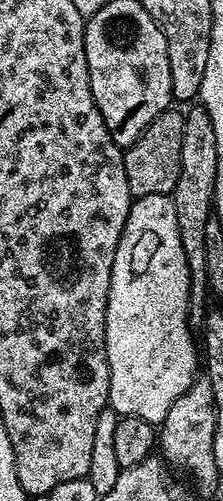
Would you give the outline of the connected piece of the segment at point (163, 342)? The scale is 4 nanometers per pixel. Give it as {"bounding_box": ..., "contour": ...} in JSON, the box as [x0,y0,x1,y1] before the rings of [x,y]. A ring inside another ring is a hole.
{"bounding_box":[106,194,200,424],"contour":[[[168,194],[134,198],[130,204],[128,220],[124,224],[124,232],[120,236],[120,244],[116,248],[116,256],[112,264],[110,295],[106,305],[106,359],[110,369],[109,409],[115,410],[119,416],[136,416],[155,424],[161,424],[164,416],[168,416],[168,408],[172,408],[172,404],[176,400],[180,400],[180,396],[184,396],[184,392],[188,392],[188,388],[192,385],[200,370],[200,350],[196,345],[195,335],[193,338],[190,333],[192,333],[190,324],[190,269],[186,263],[184,248],[180,244],[180,228],[176,220],[174,199]]]}

